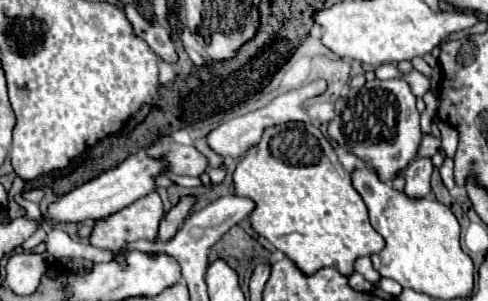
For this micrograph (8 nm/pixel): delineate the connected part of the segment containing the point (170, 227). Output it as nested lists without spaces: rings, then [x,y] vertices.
[[[192,194],[180,196],[180,200],[166,212],[166,216],[160,222],[160,234],[158,234],[160,242],[168,242],[176,234],[176,230],[184,222],[184,218],[190,214],[194,202],[196,202],[196,198]]]

